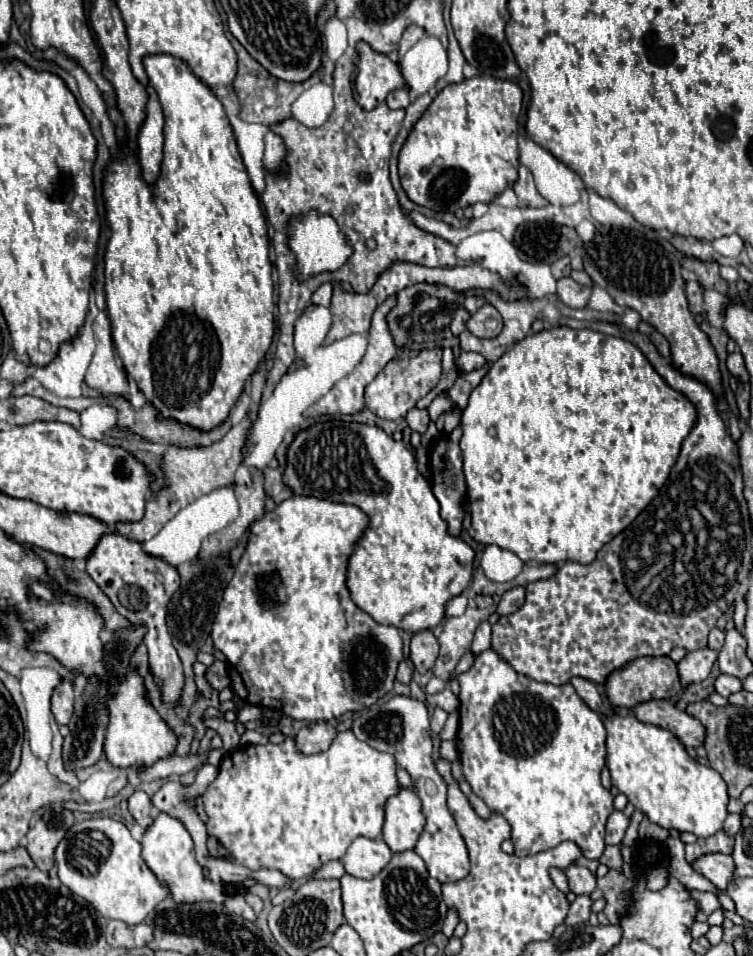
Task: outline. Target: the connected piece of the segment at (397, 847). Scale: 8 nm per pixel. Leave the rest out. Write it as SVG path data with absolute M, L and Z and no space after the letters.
M401 788L401 792L387 800L383 840L395 852L413 850L417 836L425 828L425 816L421 816L421 802L415 792Z

